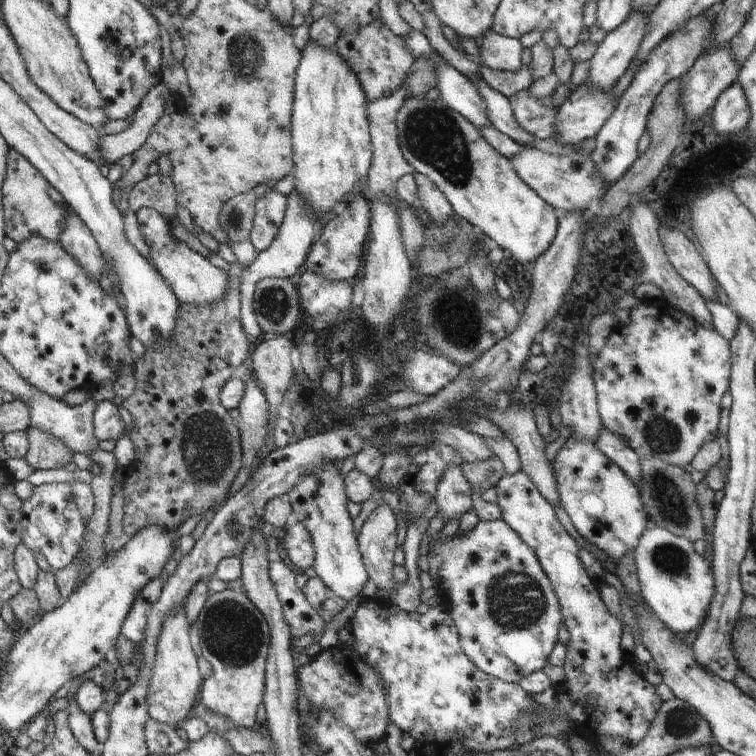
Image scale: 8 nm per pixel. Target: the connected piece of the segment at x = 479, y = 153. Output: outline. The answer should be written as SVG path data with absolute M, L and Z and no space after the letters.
M425 96L420 98L407 98L396 118L398 128L398 143L403 158L409 166L419 174L430 178L438 190L446 196L452 206L454 215L470 222L485 236L489 236L499 246L507 251L507 256L512 256L520 264L532 264L535 258L546 252L552 244L559 224L554 213L554 207L544 202L513 169L511 162L502 156L480 134L478 127L473 126L458 112L450 110L442 100L428 100Z

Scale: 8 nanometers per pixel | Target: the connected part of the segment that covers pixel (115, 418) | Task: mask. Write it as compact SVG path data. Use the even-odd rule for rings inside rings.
M108 400L95 404L93 426L98 441L117 440L125 430L125 422L120 411Z

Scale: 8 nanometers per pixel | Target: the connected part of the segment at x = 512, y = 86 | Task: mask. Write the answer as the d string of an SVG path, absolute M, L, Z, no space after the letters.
M472 57L472 62L476 62L478 72L492 90L499 92L502 96L509 97L520 91L530 88L534 82L531 70L522 65L516 72L492 70L484 64L480 64L476 57Z

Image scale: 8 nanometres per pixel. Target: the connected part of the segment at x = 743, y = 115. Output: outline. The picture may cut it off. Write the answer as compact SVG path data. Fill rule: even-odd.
M739 82L732 83L716 99L711 113L714 128L718 134L730 134L747 128L751 119L751 110L743 88Z

